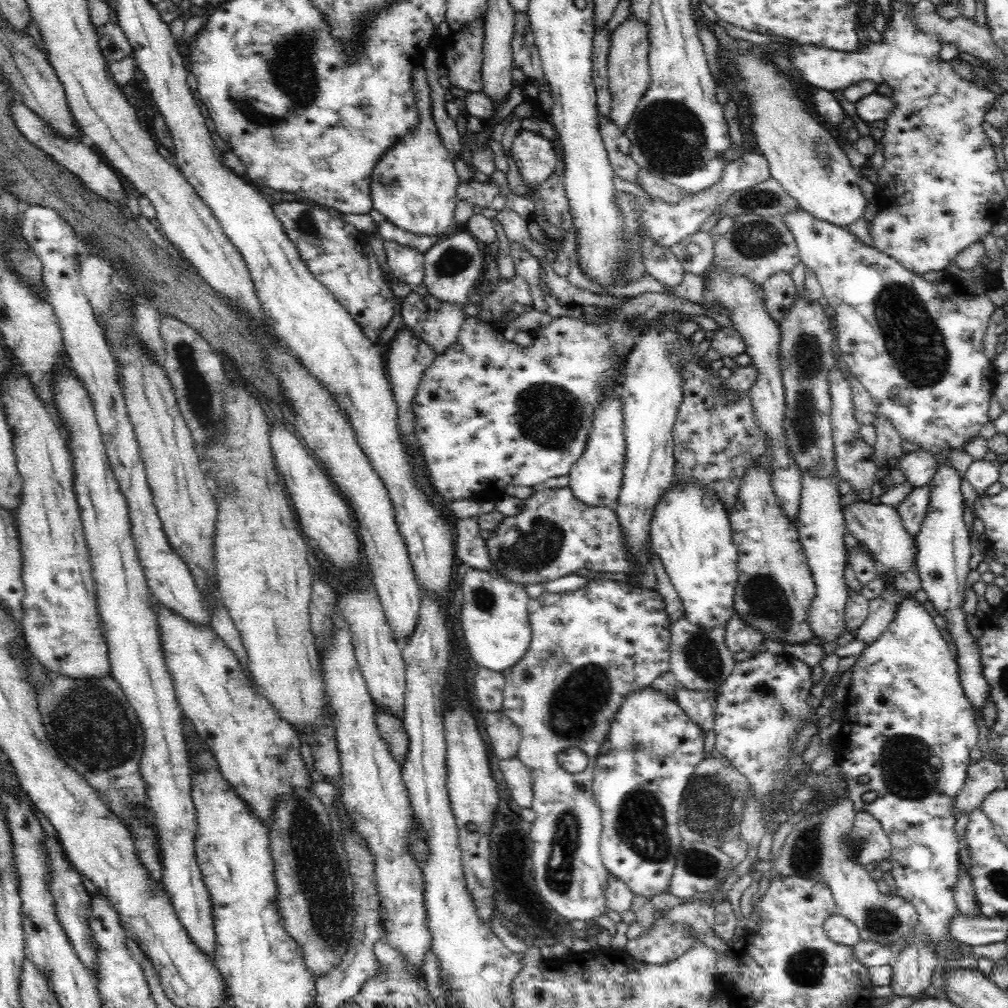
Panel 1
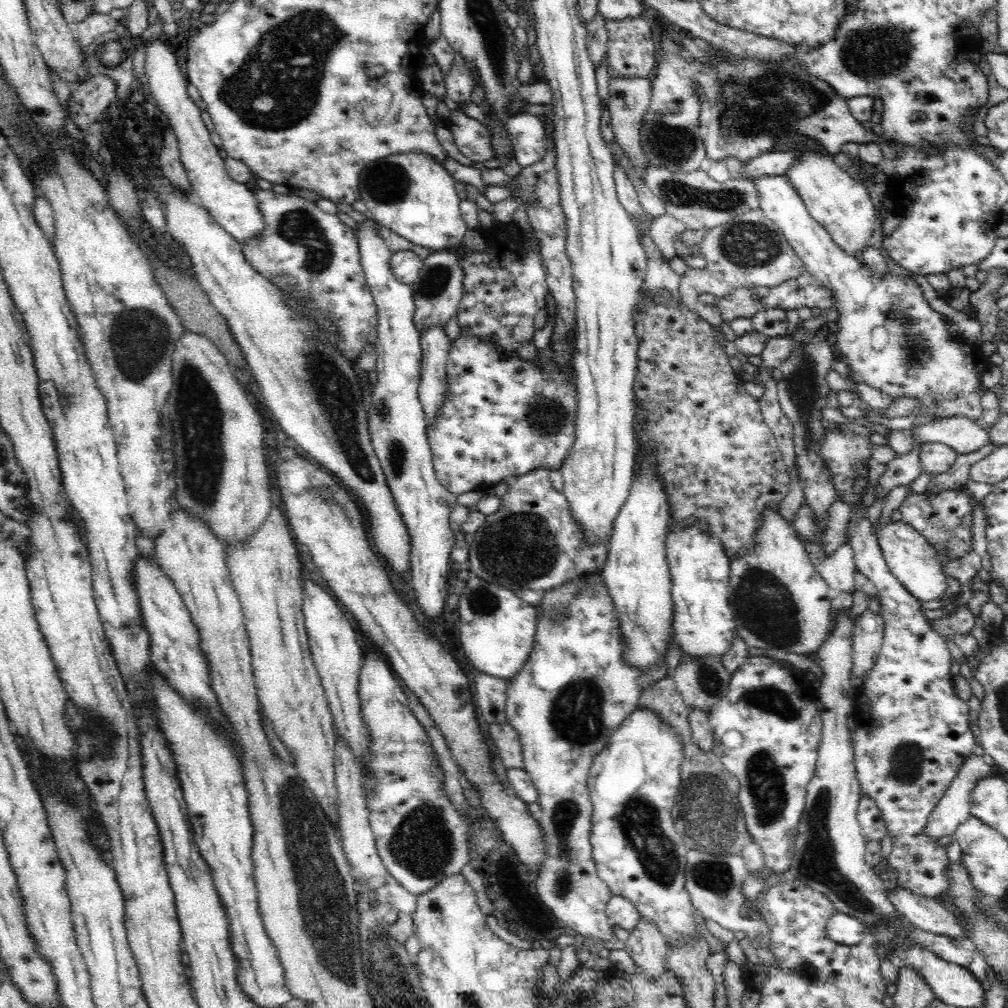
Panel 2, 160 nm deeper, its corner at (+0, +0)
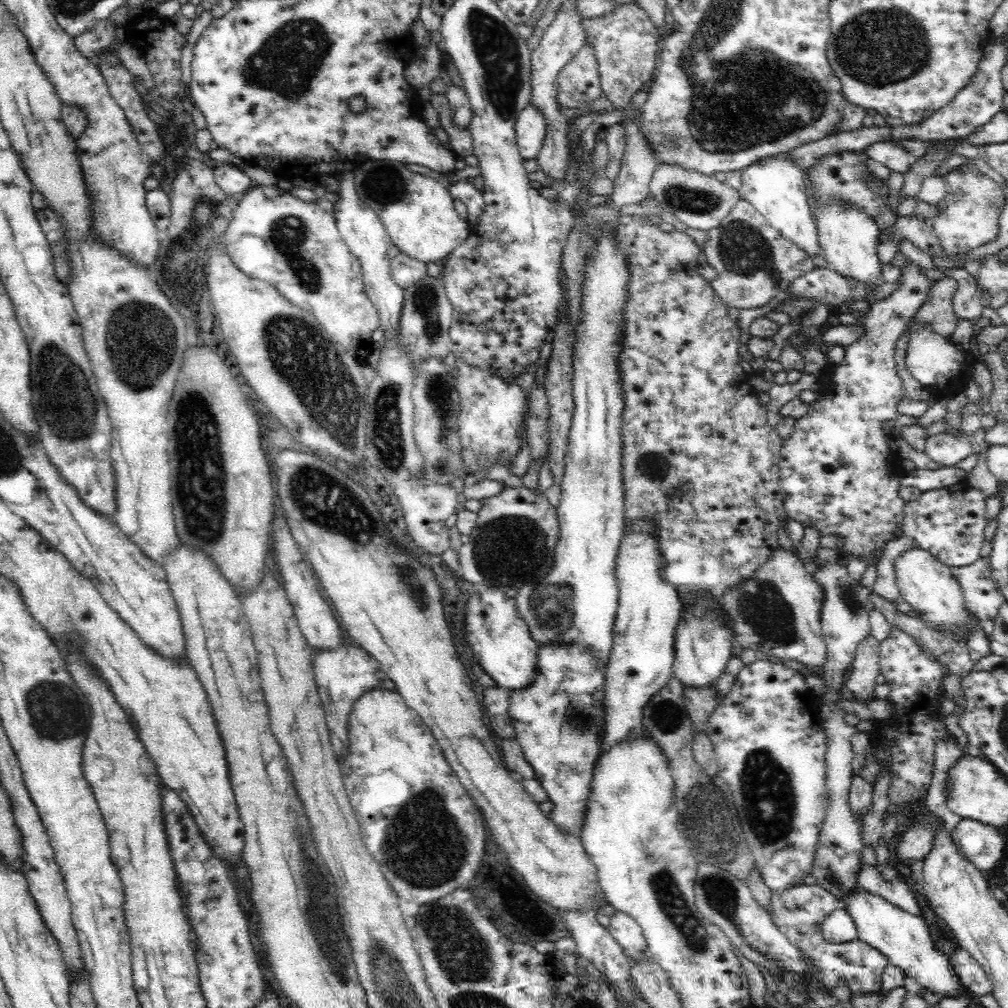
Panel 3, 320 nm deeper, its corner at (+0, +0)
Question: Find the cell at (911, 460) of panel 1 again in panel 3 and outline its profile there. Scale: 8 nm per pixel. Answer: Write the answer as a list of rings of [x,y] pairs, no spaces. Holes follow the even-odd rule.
[[[940,432],[928,436],[925,453],[942,467],[955,467],[974,452],[971,436]]]

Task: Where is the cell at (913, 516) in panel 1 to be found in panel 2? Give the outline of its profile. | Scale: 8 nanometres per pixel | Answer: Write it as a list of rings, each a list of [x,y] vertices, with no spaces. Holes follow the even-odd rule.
[[[988,440],[984,446],[981,446],[978,450],[974,450],[974,452],[957,454],[953,468],[950,468],[950,470],[942,475],[936,475],[934,478],[931,478],[925,492],[934,494],[934,492],[940,492],[940,490],[950,489],[958,491],[960,488],[965,488],[971,467],[976,462],[980,462],[980,460],[986,458],[995,448],[995,444],[991,440]]]

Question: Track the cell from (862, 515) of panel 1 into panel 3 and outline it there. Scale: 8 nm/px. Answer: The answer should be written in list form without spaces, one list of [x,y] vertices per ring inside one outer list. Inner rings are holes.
[[[918,548],[904,551],[894,561],[894,566],[900,600],[910,604],[911,611],[918,613],[922,623],[934,627],[942,635],[952,635],[954,639],[962,639],[966,644],[968,639],[980,638],[979,626],[976,620],[971,620],[973,616],[966,609],[962,587],[951,567]]]

